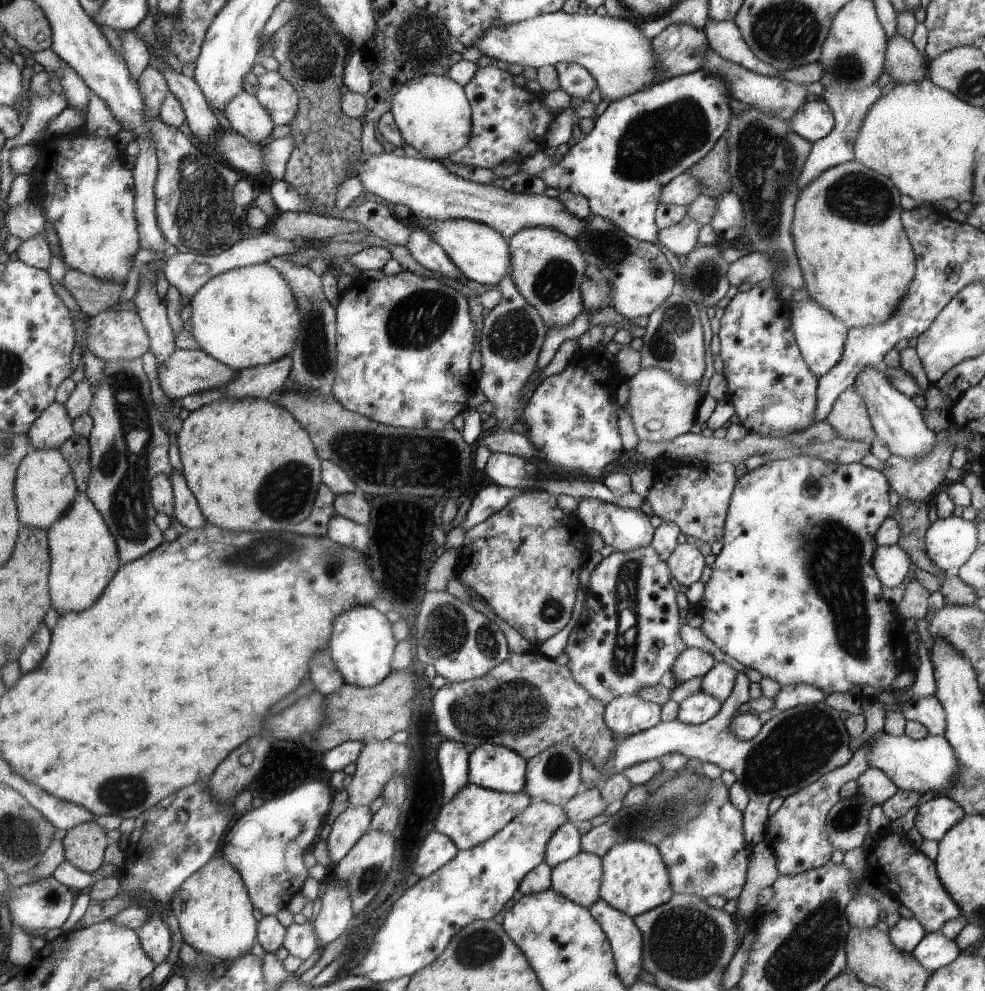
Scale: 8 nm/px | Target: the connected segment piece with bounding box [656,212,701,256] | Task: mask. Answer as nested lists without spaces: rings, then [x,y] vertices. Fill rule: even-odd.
[[[686,212],[684,218],[678,224],[672,224],[670,227],[659,229],[658,244],[668,248],[676,256],[686,256],[688,252],[694,250],[699,244],[698,233],[701,225],[690,218]]]

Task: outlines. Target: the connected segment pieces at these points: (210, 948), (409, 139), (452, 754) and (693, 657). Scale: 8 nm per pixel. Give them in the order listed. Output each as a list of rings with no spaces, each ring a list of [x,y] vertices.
[[[216,856],[183,883],[181,890],[172,896],[171,905],[183,940],[198,953],[218,962],[232,962],[250,953],[258,941],[259,921],[254,916],[255,906],[239,870],[223,856]]]
[[[426,74],[407,80],[394,93],[390,111],[406,144],[416,148],[420,157],[442,161],[470,142],[470,99],[464,87],[446,75]]]
[[[443,738],[437,758],[443,784],[443,804],[448,804],[469,783],[469,753],[462,742]]]
[[[688,647],[680,654],[679,660],[675,662],[669,675],[677,684],[680,684],[690,678],[706,676],[715,668],[716,663],[712,654],[699,648]]]

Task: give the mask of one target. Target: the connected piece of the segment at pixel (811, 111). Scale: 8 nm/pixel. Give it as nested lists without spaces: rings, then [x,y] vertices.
[[[818,98],[816,101],[808,101],[804,106],[800,106],[789,122],[797,135],[814,143],[832,132],[835,116],[828,103]]]

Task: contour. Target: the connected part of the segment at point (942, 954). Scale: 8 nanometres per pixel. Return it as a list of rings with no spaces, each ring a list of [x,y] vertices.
[[[934,931],[927,933],[927,936],[911,953],[915,955],[916,960],[924,968],[934,972],[956,960],[961,954],[961,949],[955,940],[946,938],[944,934]]]

